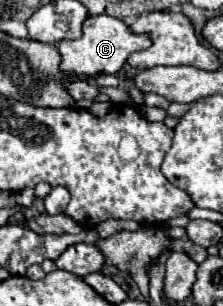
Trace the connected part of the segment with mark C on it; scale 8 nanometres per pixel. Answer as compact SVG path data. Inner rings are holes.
M89 16L85 20L85 26L83 26L83 36L77 38L77 40L65 40L65 42L59 42L57 48L63 56L61 60L61 70L67 70L67 72L75 72L79 76L95 76L95 74L117 74L127 58L133 54L133 52L139 52L139 50L145 50L151 46L151 38L149 34L135 34L131 32L131 28L121 20L121 18L115 18L115 16Z

